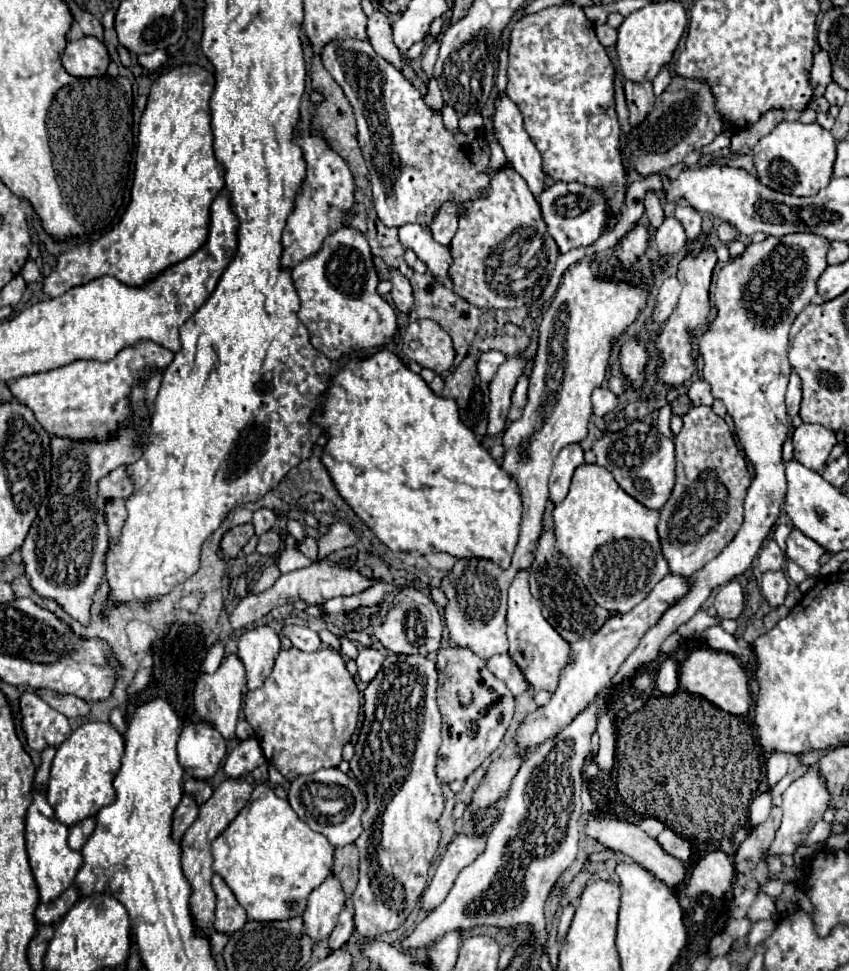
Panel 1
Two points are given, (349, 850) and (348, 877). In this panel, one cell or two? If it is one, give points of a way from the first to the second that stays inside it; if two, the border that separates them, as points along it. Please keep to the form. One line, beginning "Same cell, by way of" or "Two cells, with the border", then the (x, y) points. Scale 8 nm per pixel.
Same cell, by way of (347, 864)

